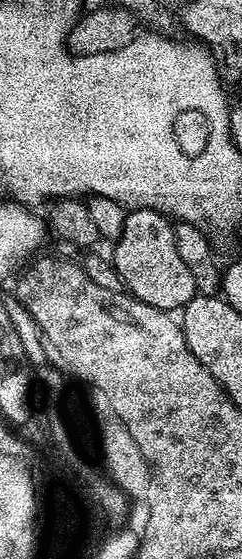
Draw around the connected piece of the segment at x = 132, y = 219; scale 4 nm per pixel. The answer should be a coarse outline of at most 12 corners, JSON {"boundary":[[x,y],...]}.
{"boundary":[[130,210],[114,240],[124,288],[156,312],[196,296],[174,224]]}

